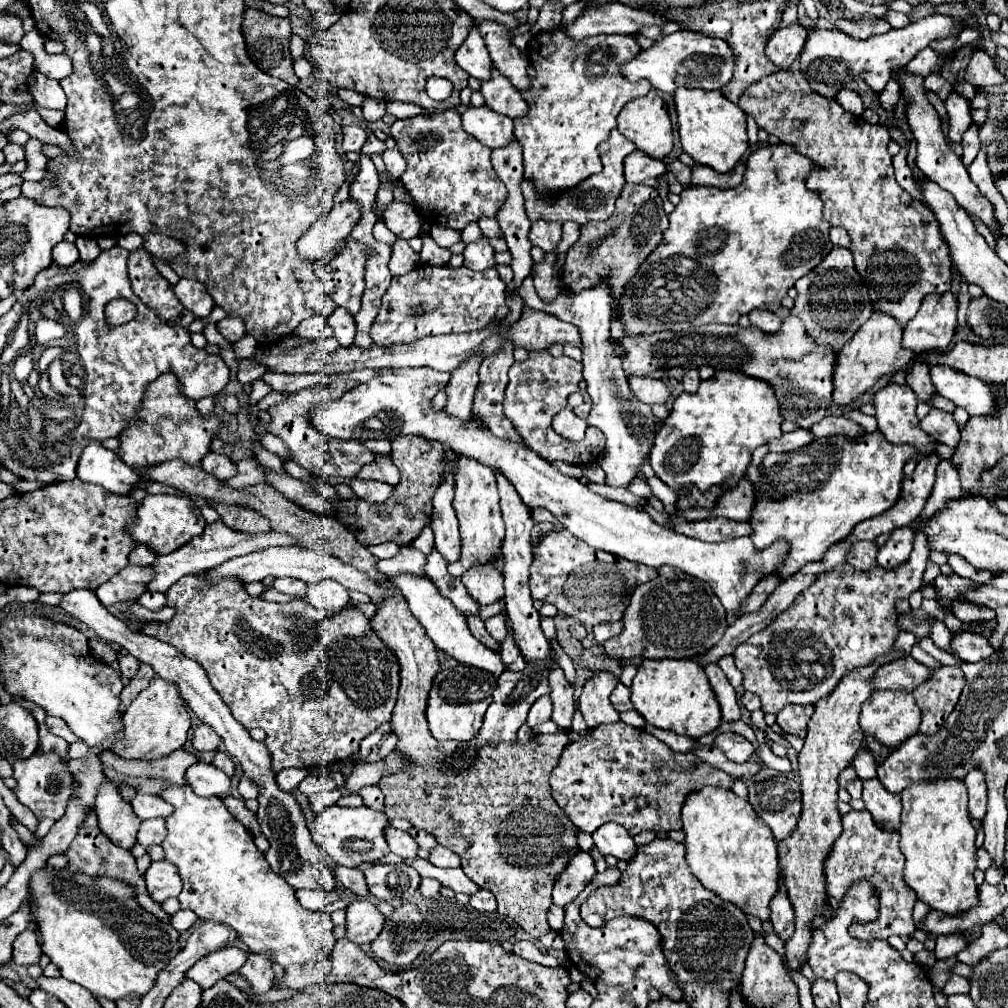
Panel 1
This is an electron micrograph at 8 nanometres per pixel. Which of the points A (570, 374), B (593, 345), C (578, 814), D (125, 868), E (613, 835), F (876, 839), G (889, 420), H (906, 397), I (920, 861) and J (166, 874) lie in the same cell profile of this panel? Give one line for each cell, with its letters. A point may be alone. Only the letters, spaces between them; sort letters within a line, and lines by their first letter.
A
B
C
D
E
F
G H
I
J

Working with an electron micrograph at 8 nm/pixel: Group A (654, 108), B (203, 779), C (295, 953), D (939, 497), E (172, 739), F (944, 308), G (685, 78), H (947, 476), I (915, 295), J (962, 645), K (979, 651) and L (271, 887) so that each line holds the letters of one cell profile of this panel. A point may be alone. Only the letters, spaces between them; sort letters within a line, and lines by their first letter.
A
B
C L
D H
E
F
G
I
J K

